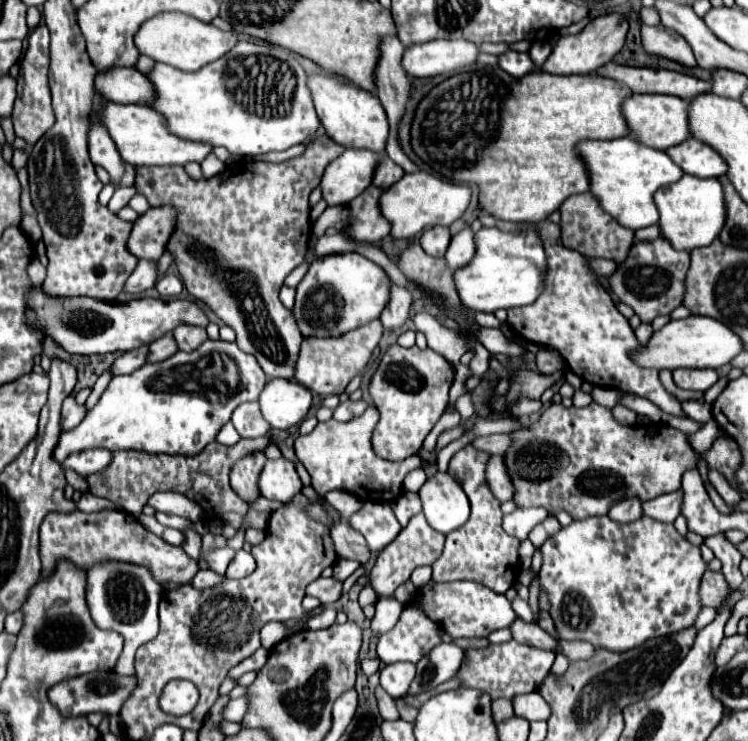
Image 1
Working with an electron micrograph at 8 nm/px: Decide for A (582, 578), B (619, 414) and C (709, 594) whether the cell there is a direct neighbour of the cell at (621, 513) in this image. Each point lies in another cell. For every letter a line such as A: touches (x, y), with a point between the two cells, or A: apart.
A: touches (620, 522)
B: apart
C: apart

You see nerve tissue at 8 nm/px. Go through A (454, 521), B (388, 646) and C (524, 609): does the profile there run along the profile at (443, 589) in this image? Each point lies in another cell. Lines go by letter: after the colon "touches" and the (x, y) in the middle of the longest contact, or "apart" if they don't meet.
A: apart
B: touches (427, 615)
C: touches (513, 609)

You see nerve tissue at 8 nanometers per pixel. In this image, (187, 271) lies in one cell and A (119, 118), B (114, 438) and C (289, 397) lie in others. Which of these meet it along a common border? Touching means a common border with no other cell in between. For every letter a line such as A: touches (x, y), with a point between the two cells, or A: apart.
A: touches (159, 165)
B: touches (253, 356)
C: touches (281, 377)

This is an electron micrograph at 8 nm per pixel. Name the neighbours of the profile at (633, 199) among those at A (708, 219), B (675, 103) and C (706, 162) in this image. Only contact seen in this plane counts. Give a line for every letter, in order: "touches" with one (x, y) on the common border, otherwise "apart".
A: touches (656, 190)
B: touches (645, 144)
C: touches (674, 161)

